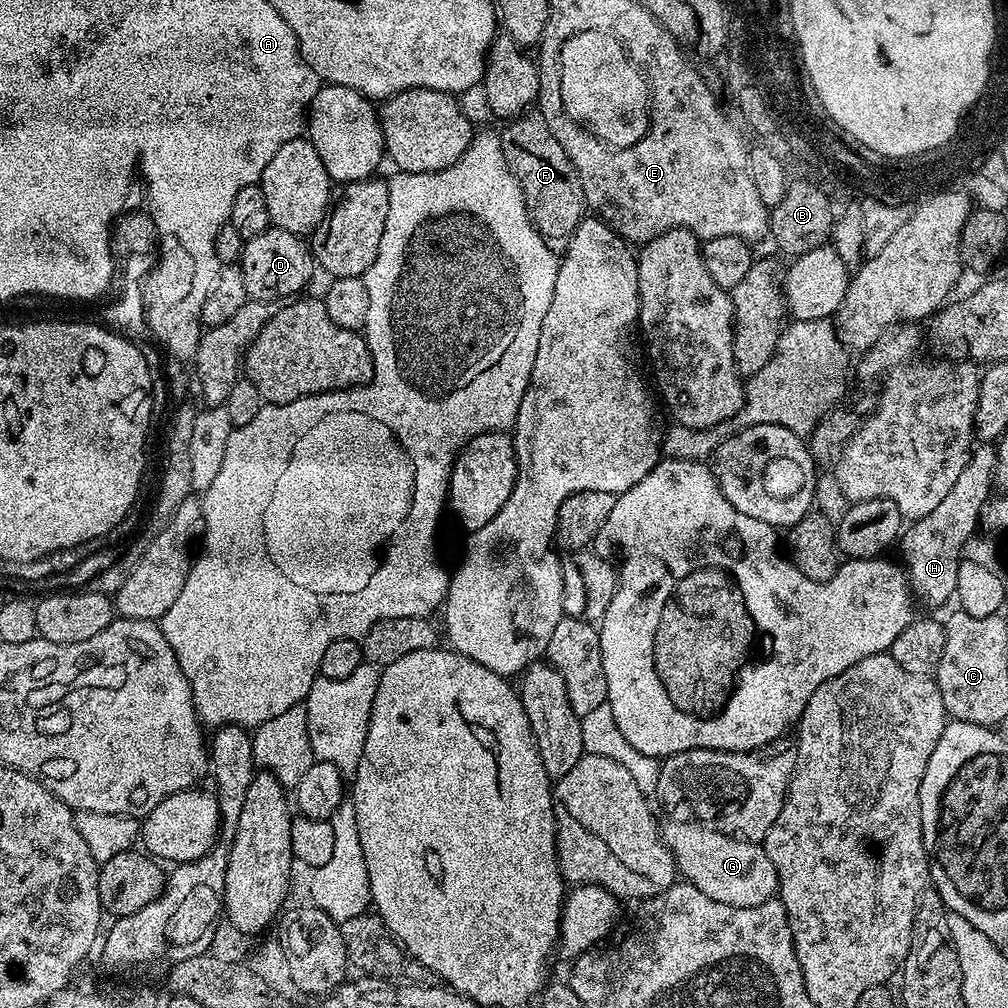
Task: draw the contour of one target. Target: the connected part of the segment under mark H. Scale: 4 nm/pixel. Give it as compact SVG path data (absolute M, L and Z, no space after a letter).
M984 442L973 451L972 457L966 462L962 474L954 481L950 494L942 498L935 510L930 510L921 520L911 521L903 529L898 541L898 549L904 555L908 583L912 595L930 607L951 601L956 595L958 586L958 566L965 555L964 544L979 527L984 506L994 492L994 466L996 465L996 444Z

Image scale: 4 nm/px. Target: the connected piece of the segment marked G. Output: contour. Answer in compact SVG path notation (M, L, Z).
M687 819L672 820L662 828L664 845L674 858L677 873L687 883L698 886L698 890L702 890L702 894L706 894L706 898L714 898L714 902L726 902L726 906L749 908L750 906L758 906L777 895L778 881L774 862L770 862L763 846L751 840L741 840L738 836L727 836L716 828L705 826L695 819Z

